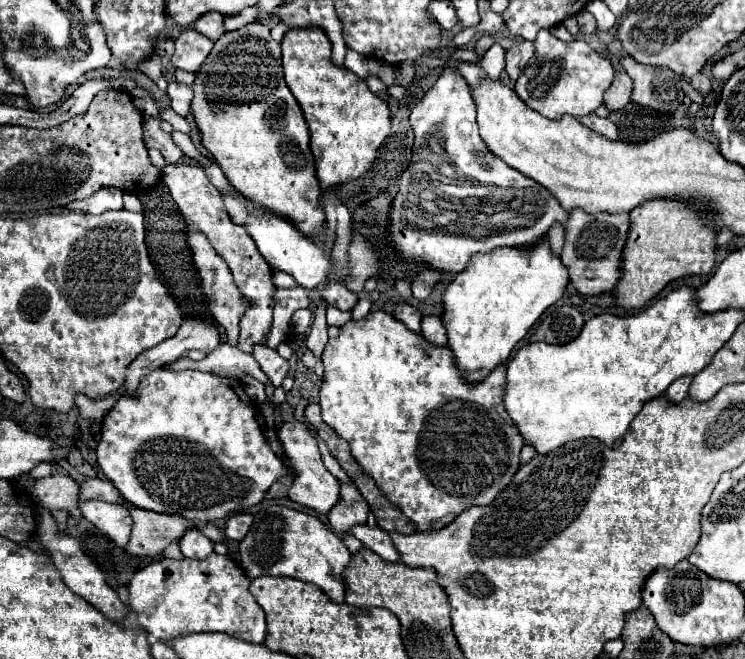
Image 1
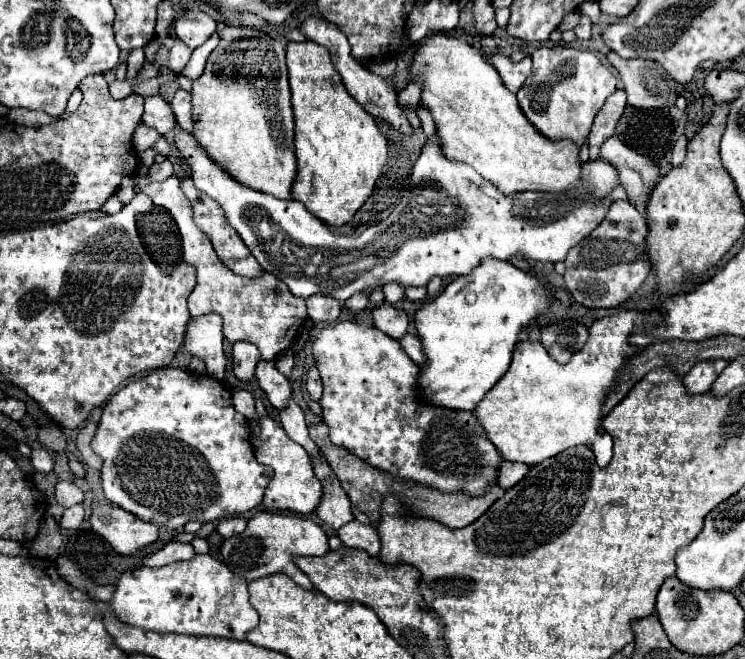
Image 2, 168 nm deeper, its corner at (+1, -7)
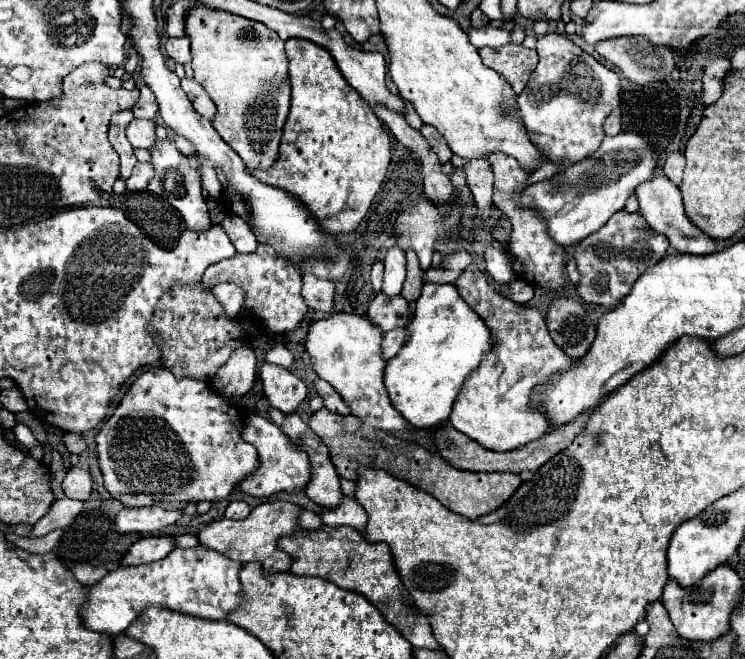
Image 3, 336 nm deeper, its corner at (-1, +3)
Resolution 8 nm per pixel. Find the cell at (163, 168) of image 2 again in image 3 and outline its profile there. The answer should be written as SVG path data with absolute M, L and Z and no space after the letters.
M137 162L131 176L125 180L125 186L129 192L139 192L139 190L145 190L149 180L153 178L153 166L149 162Z

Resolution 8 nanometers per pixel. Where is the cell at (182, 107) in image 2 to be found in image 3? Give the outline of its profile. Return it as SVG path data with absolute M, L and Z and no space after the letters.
M183 78L183 80L181 80L181 86L183 86L185 94L189 96L189 100L191 100L193 108L195 108L203 118L213 120L213 116L215 116L217 108L215 108L215 104L213 104L213 100L209 98L209 94L201 88L201 84L197 84L195 80Z

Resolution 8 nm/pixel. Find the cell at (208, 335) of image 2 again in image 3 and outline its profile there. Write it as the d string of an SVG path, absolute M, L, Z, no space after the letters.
M217 284L213 288L213 294L217 296L217 300L225 306L225 312L235 318L245 302L245 292L241 292L241 288L237 288L237 284Z

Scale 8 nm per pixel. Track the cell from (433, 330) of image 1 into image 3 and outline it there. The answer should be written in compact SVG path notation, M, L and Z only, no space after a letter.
M403 328L387 332L381 340L381 356L385 356L385 360L393 358L397 354L397 350L403 346L403 342L405 342L405 330Z

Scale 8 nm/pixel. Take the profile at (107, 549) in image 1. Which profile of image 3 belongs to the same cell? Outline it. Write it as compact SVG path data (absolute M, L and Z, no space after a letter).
M85 510L81 512L71 526L65 528L59 544L55 546L55 556L65 564L65 566L73 566L79 562L87 562L93 566L105 566L109 572L115 570L119 566L119 560L123 558L123 554L127 552L127 548L139 538L139 534L119 534L115 524L99 510Z

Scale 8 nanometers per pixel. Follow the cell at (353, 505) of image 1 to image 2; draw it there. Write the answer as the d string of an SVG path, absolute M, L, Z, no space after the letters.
M317 458L313 460L313 468L317 478L323 484L323 500L317 508L317 516L321 516L321 520L333 528L339 530L343 524L349 524L351 520L355 520L353 512L351 512L351 500L347 498L347 494L343 492L343 488L339 486L337 478L333 476L333 470L329 468L329 464L325 462L325 458Z

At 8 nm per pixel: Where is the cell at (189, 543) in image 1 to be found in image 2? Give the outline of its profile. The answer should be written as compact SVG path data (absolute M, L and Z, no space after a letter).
M169 542L159 552L147 556L145 566L163 566L163 564L171 564L171 562L177 562L177 560L191 560L193 556L195 556L195 550L193 550L191 544Z

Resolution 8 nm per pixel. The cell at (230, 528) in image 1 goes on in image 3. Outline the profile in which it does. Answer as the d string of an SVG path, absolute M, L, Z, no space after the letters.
M235 500L235 502L231 502L231 504L227 506L227 510L225 510L225 518L241 520L241 518L247 518L247 516L249 516L249 512L251 512L251 508L249 508L245 502Z

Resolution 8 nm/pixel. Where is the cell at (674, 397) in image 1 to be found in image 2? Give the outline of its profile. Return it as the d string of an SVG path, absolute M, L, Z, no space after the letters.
M721 358L719 360L705 360L705 362L695 364L691 368L691 372L683 378L687 394L695 396L695 394L707 392L725 366L727 366L727 360L721 360Z

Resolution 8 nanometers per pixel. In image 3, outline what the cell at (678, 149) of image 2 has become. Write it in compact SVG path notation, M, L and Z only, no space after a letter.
M681 152L669 154L669 158L663 164L665 176L669 176L669 180L673 180L677 188L681 186L681 180L683 180L683 168L685 168L685 156Z

